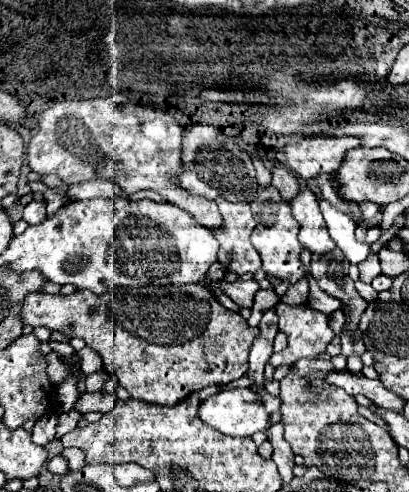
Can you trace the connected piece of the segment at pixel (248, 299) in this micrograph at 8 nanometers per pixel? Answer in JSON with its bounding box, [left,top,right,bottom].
[208,280,258,308]

